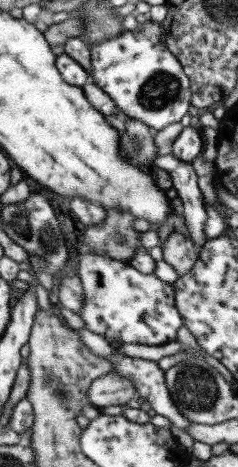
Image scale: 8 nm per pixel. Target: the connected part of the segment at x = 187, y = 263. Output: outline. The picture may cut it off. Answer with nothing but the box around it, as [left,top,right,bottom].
[163,231,199,277]

